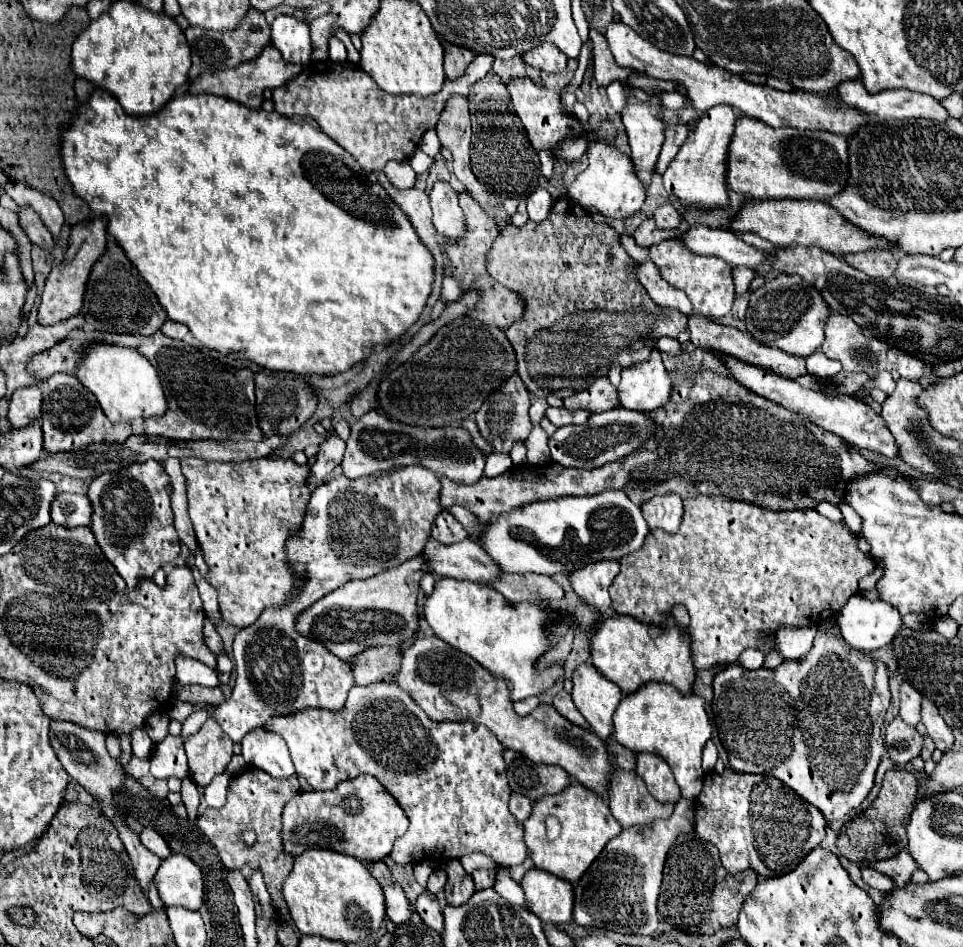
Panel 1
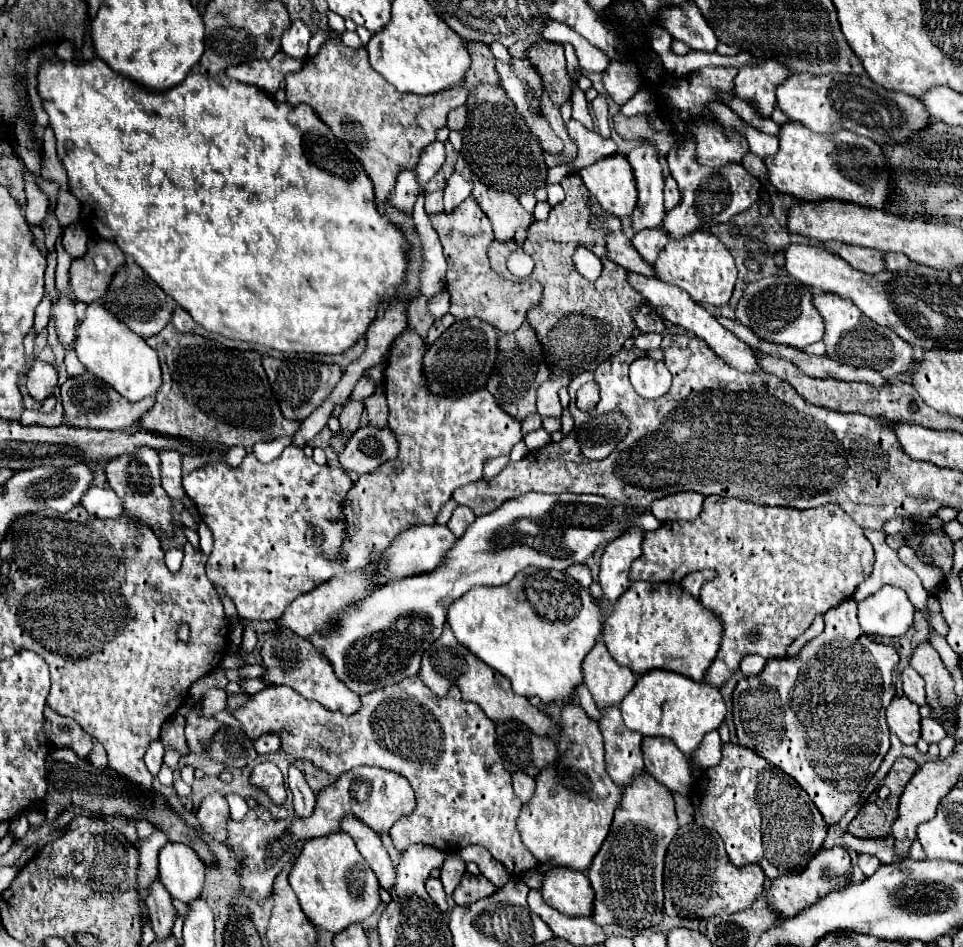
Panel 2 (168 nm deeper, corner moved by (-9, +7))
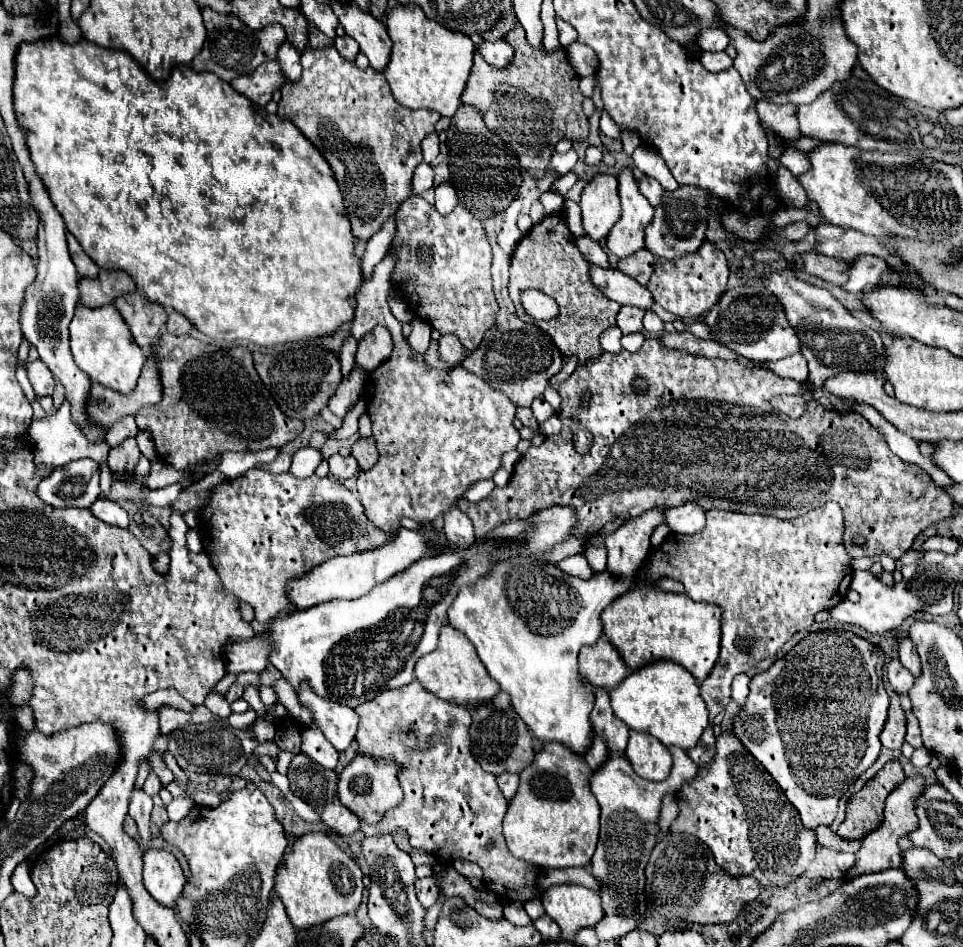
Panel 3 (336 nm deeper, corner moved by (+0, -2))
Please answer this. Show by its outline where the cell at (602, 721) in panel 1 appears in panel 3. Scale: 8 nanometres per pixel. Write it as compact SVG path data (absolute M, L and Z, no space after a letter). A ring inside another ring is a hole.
M599 637L595 645L585 645L579 651L579 671L593 687L605 689L617 687L629 675L619 651L605 637Z

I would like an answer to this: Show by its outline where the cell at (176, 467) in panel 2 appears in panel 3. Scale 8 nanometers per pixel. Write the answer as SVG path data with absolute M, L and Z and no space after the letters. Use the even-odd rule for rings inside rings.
M139 431L137 433L137 443L139 443L139 449L141 449L141 453L149 459L149 461L155 461L157 459L157 451L155 451L155 445L153 445L153 441L151 441L151 435L147 433L147 431Z

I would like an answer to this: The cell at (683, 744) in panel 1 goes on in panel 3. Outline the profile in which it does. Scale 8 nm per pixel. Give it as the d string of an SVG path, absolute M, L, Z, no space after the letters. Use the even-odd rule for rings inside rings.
M659 659L647 663L629 673L621 685L609 691L611 707L615 715L631 729L651 733L663 745L677 745L681 749L693 749L699 743L703 729L709 725L709 713L705 701L699 695L697 679L681 665Z

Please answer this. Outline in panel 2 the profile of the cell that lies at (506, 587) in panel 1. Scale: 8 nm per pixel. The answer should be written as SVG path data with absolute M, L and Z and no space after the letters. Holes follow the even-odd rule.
M574 564L570 568L572 569L569 569L568 573L571 573L581 586L588 588L592 584L592 576L586 564Z

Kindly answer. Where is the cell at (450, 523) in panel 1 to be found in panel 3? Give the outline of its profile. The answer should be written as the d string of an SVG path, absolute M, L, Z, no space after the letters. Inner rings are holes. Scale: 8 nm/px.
M451 507L445 513L445 527L443 527L443 531L445 531L447 541L455 549L465 549L467 545L475 543L471 519L465 513L461 513L461 509L457 509L457 507Z

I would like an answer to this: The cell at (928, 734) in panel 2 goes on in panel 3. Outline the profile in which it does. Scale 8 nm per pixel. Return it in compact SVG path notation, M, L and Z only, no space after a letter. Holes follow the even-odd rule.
M907 711L907 735L905 735L905 741L909 745L913 745L915 749L917 747L923 747L921 729L919 729L919 723L917 723L917 719L915 719L915 715L911 711Z

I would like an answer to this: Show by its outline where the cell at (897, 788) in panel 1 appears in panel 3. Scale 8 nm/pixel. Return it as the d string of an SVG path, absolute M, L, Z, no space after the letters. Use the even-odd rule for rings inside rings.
M897 759L889 761L873 779L865 783L847 803L847 815L837 833L843 839L863 839L875 831L883 821L883 807L887 795L905 781L903 767Z

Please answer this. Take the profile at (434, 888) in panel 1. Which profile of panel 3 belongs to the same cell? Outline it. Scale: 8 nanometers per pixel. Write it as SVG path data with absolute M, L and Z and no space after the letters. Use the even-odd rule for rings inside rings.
M443 893L439 895L439 899L437 899L437 903L431 907L431 909L427 909L425 911L425 921L423 921L423 925L425 925L425 929L433 929L435 927L435 923L437 923L437 917L439 917L439 911L441 911L441 907L443 907Z

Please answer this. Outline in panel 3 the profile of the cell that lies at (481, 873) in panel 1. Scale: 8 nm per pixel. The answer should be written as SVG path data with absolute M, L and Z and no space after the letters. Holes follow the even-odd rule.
M457 859L457 861L453 861L453 867L461 873L461 875L465 875L467 879L481 879L481 867L479 865L475 865L475 863L471 863L471 861L461 861L461 859Z

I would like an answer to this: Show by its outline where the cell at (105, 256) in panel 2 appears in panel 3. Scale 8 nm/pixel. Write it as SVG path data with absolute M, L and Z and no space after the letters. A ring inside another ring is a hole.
M101 271L97 279L81 279L81 303L89 307L103 307L115 301L115 297L135 291L135 283L123 271Z

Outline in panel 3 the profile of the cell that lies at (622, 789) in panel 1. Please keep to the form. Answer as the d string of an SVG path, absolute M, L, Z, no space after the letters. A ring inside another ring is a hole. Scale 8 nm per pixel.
M601 687L595 689L595 707L591 713L591 721L593 721L595 735L607 743L609 751L621 751L621 753L625 751L629 729L627 725L623 725L623 721L619 721L619 717L615 717L609 705L607 689Z

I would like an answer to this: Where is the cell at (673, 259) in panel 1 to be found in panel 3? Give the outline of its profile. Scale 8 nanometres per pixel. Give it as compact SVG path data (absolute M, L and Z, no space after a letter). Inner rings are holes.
M705 241L693 255L689 253L675 261L657 259L647 289L661 307L677 315L679 319L687 319L707 313L719 301L721 293L727 289L727 277L729 277L729 267L723 251L717 245Z

